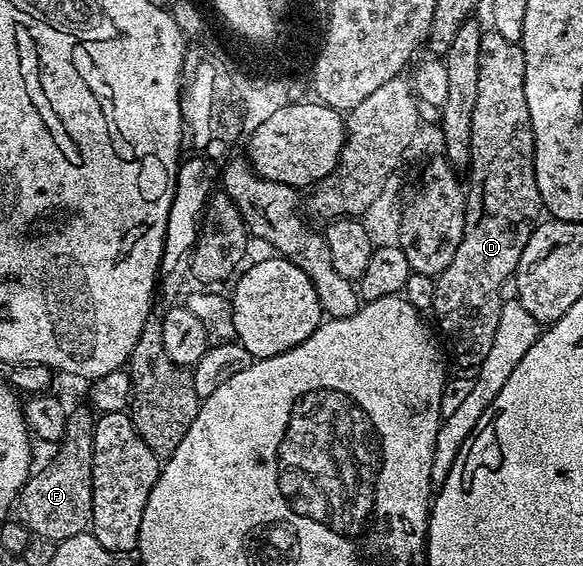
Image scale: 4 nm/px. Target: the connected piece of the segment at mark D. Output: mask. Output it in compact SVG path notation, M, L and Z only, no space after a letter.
M493 28L487 29L480 40L480 89L476 92L476 108L472 108L468 173L470 186L468 182L464 236L460 240L460 248L456 248L456 256L452 256L452 264L437 275L436 300L432 311L433 317L438 317L444 342L446 337L445 345L448 350L450 345L454 353L455 367L484 364L484 356L488 356L492 339L496 337L496 327L500 325L500 287L504 280L514 276L524 252L524 244L528 244L544 210L540 188L536 188L534 133L532 120L528 116L528 96L524 96L524 52L519 43L504 40L504 36Z

